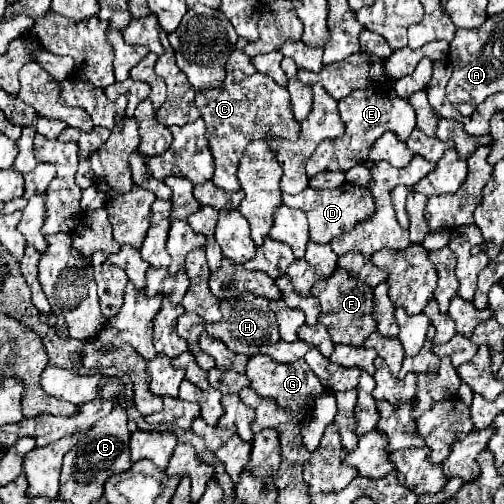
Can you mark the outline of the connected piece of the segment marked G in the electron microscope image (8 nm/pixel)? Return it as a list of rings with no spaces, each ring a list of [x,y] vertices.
[[[256,354],[250,358],[250,362],[246,366],[246,376],[250,380],[250,388],[256,390],[256,394],[274,398],[280,408],[290,408],[290,410],[306,408],[306,406],[314,404],[314,400],[324,392],[322,382],[310,370],[310,366],[306,366],[304,358],[300,358],[292,364],[280,364],[280,362],[274,362],[266,354]]]

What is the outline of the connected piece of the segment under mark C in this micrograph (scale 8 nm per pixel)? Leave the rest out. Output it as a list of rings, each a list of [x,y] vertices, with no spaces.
[[[228,72],[222,86],[196,92],[196,108],[206,122],[206,138],[216,162],[216,172],[212,180],[218,188],[226,192],[234,192],[240,188],[236,170],[240,158],[244,156],[244,148],[252,140],[262,140],[268,132],[290,140],[298,138],[298,122],[294,120],[290,110],[288,90],[260,72],[252,76],[246,76],[242,72]]]

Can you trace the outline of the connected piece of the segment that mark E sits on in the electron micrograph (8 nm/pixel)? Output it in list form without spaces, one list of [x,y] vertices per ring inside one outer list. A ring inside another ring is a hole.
[[[378,84],[378,86],[368,86],[362,90],[350,92],[346,98],[338,102],[340,116],[346,124],[346,132],[340,138],[334,140],[324,140],[312,158],[306,164],[306,174],[314,176],[324,170],[350,170],[356,164],[364,164],[370,154],[370,146],[380,138],[384,132],[394,132],[402,142],[408,140],[412,130],[416,128],[416,114],[414,108],[410,106],[408,100],[400,98],[390,84]]]

